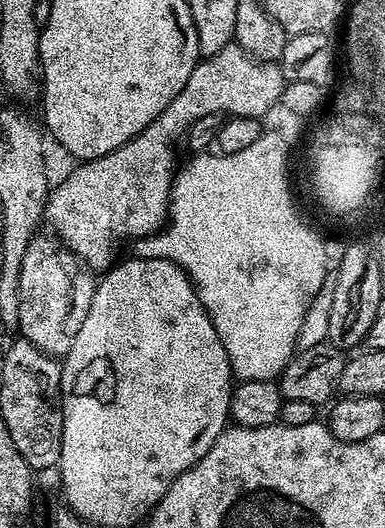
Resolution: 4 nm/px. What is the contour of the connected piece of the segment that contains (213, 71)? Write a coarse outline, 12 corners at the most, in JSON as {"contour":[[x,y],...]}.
{"contour":[[237,44],[133,140],[50,187],[50,233],[92,271],[163,229],[175,141],[262,119],[283,74]]}

